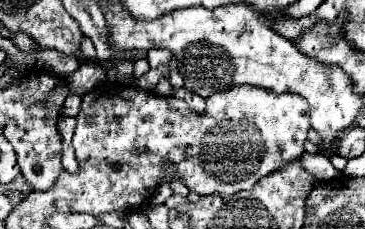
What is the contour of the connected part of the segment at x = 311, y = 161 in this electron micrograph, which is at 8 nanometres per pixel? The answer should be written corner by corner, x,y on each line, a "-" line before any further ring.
304,152
300,159
304,168
319,180
334,180
342,176
342,173
333,167
329,158
319,152
316,154

